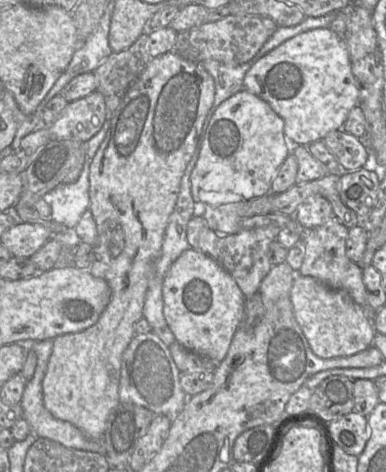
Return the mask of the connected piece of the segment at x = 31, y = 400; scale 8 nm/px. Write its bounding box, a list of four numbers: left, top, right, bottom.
[22,340,105,456]

